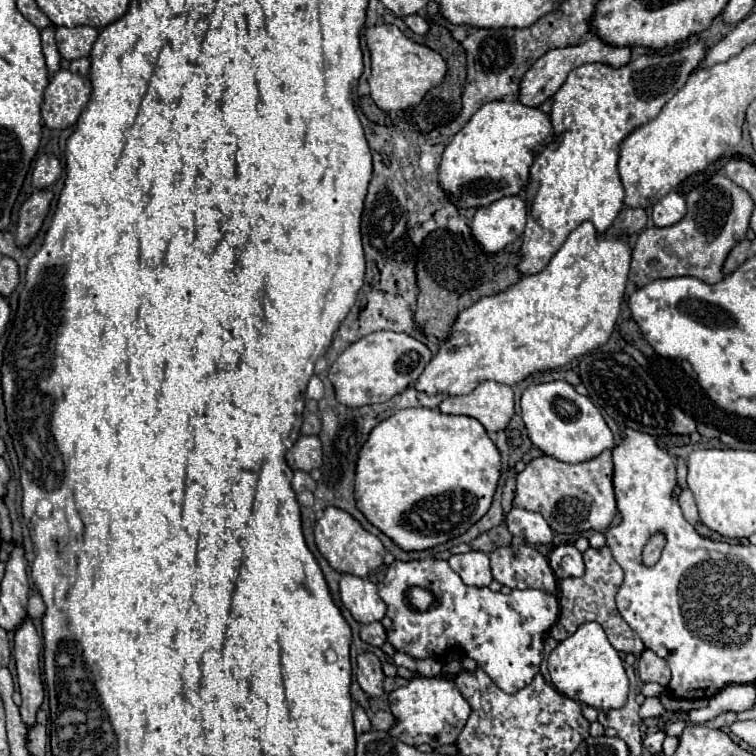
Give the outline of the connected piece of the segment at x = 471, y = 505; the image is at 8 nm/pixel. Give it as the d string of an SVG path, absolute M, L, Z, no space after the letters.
M401 409L379 423L359 453L355 501L361 513L405 551L421 551L445 543L475 525L491 507L501 477L501 455L485 427L465 415L445 415L439 409Z

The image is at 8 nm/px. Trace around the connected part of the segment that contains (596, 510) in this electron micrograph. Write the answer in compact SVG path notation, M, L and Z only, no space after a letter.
M613 449L583 463L563 463L555 457L537 457L517 475L517 491L513 505L537 511L545 517L549 527L557 533L585 533L605 531L615 513L617 501L613 491Z

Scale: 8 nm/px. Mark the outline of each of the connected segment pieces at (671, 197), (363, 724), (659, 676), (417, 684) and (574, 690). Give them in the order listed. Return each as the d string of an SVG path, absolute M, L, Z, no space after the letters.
M669 193L665 195L659 203L655 203L653 207L653 223L657 227L669 227L679 223L679 219L683 219L685 215L685 199L679 193Z
M355 705L355 731L357 731L357 735L361 735L361 733L365 733L369 729L371 729L371 721L369 721L365 709Z
M645 649L643 655L637 661L637 673L643 681L655 681L663 687L667 687L669 679L671 679L671 671L665 659L661 659L659 655L655 655L655 651Z
M415 677L405 687L399 687L389 695L389 705L391 713L395 715L395 727L391 729L391 735L407 745L429 743L433 749L455 743L471 713L471 707L463 699L461 691L451 679L445 677Z
M585 623L571 637L561 641L551 651L547 659L547 669L555 689L573 701L579 701L583 705L589 705L601 711L621 709L627 703L629 679L625 675L623 661L617 649L609 643L599 623Z

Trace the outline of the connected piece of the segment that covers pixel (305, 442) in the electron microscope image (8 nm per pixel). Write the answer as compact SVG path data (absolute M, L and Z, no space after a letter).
M301 435L295 445L287 451L287 463L293 471L311 471L321 467L323 451L317 435Z

